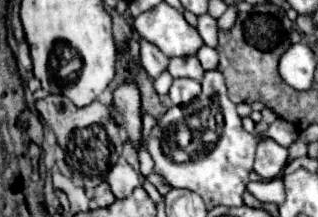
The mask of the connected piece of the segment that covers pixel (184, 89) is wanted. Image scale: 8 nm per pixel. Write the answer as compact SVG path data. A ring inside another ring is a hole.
M174 79L170 87L170 99L174 105L190 103L200 95L200 83L194 79Z

